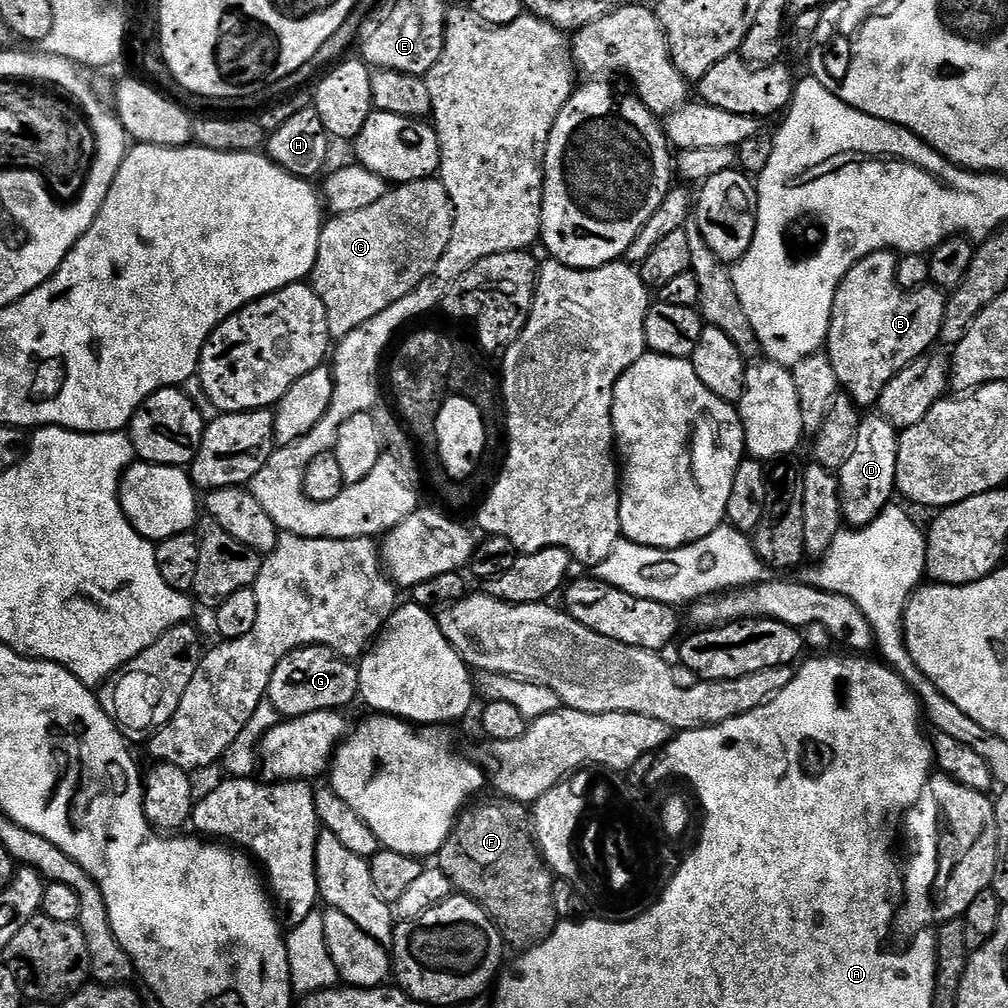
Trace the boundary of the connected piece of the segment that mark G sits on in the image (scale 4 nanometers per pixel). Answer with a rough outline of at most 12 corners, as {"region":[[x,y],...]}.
{"region":[[321,644],[278,662],[267,703],[281,717],[347,709],[360,670]]}

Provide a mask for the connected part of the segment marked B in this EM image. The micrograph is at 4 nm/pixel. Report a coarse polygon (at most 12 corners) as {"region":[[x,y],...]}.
{"region":[[897,253],[842,278],[826,355],[868,410],[940,340],[944,304],[896,281]]}

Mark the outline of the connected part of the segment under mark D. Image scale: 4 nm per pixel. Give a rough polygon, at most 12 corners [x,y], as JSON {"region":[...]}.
{"region":[[865,415],[839,470],[841,514],[864,528],[897,495],[900,432]]}

